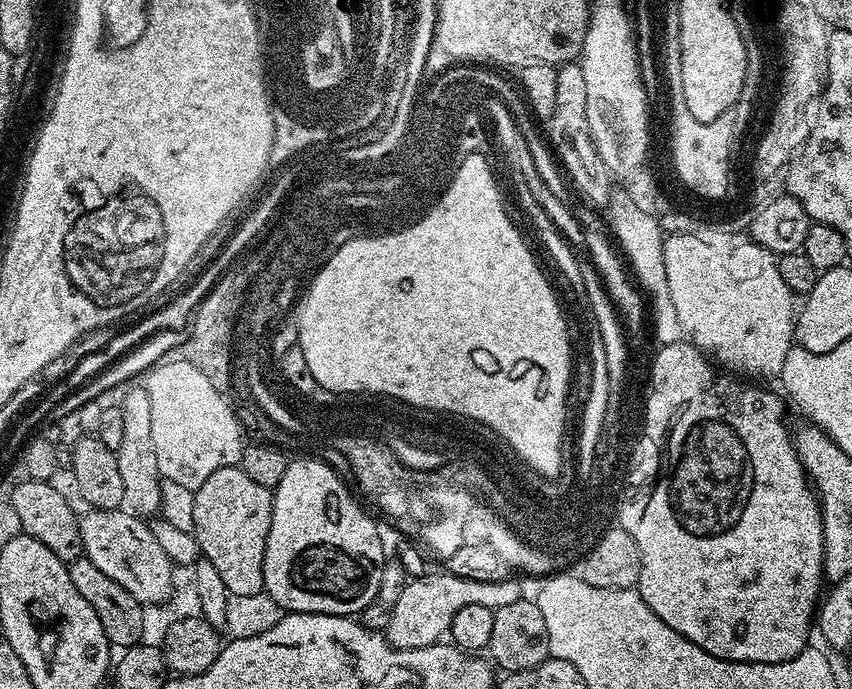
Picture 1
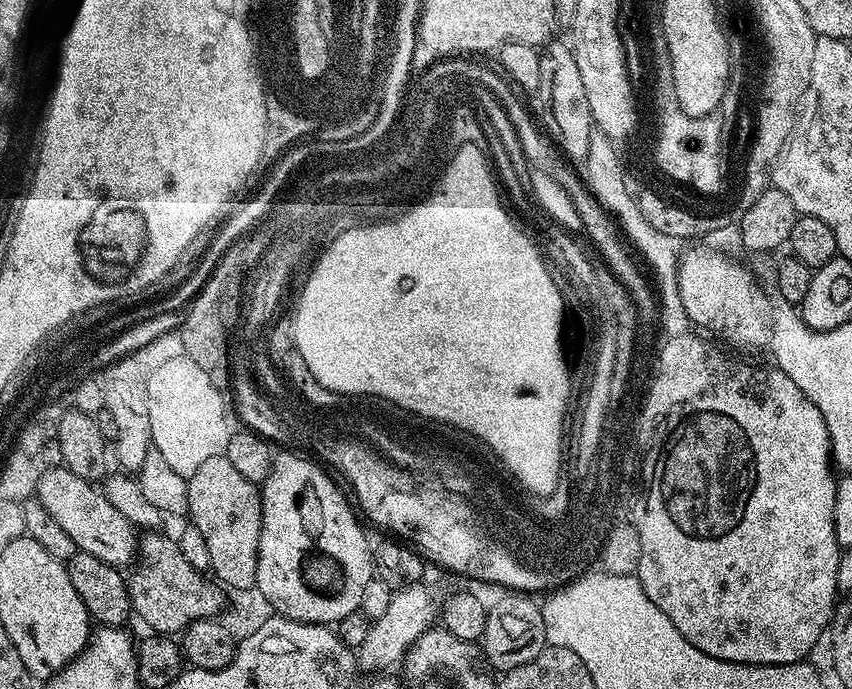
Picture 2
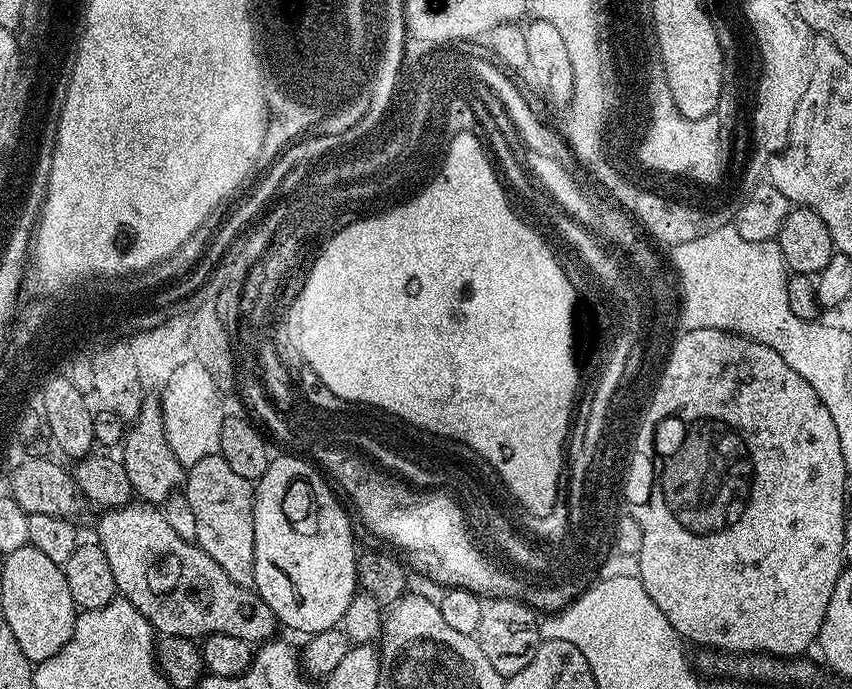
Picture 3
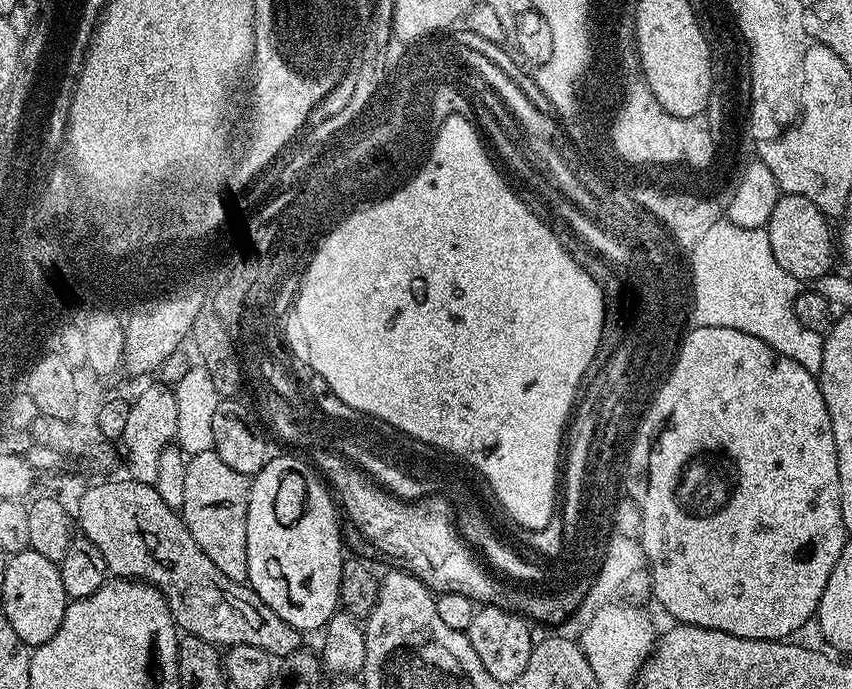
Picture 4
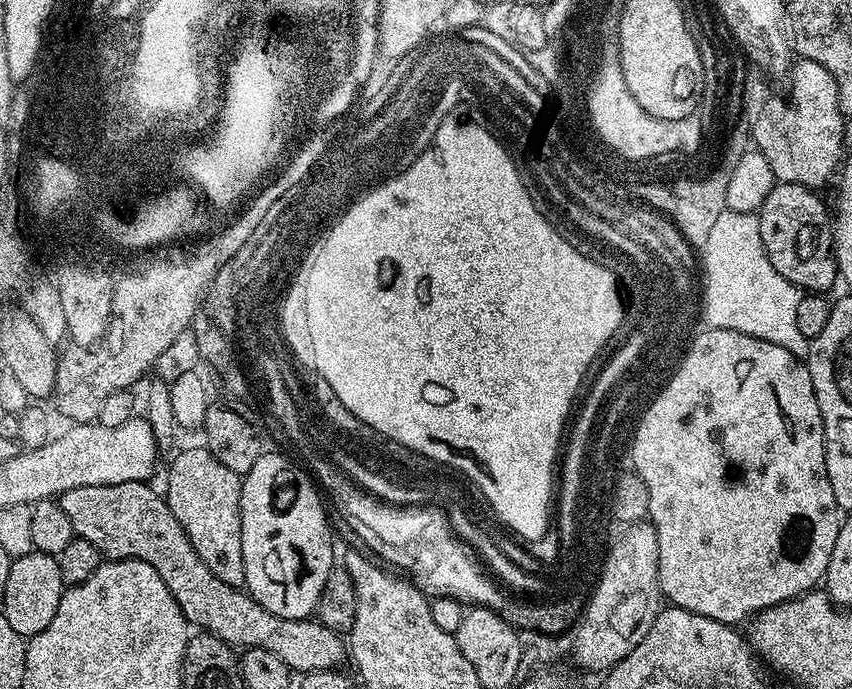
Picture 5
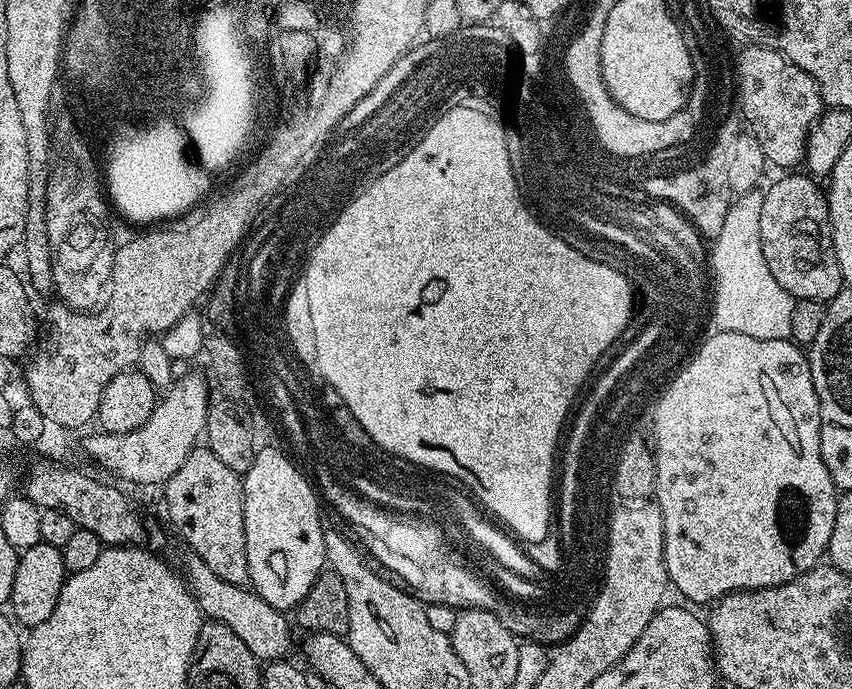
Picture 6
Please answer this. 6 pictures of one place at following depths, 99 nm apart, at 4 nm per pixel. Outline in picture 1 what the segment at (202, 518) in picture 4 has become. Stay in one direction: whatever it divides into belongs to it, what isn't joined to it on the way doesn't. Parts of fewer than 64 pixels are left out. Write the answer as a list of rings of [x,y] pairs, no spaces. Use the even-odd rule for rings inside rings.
[[[240,466],[214,470],[202,486],[195,489],[193,533],[200,547],[200,556],[218,570],[222,583],[233,597],[258,595],[264,592],[264,559],[266,538],[270,534],[273,489],[260,486]]]

